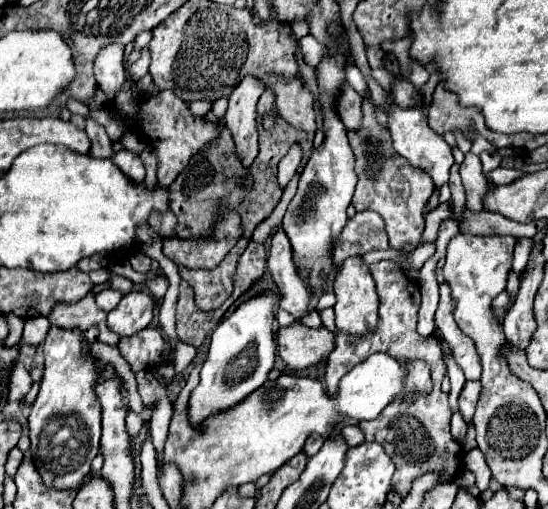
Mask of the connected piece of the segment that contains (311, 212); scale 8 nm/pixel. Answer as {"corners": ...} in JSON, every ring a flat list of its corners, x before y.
{"corners":[[330,49,330,59,322,61,322,65,316,67,318,71,318,85,322,89,322,113,324,113,324,125,326,125,326,139,320,147,312,149,312,155,308,163,304,165,304,171,300,175,298,191,292,197,286,215,282,219,282,229,288,235,292,249,294,249,294,265,298,267,298,273,306,277,306,285,312,293,320,293,328,273,334,269,334,243,338,235,342,233,348,215,346,209,352,201,354,185,356,185,356,173,354,173,354,155,348,145,346,137,346,127,342,121,338,121,334,113,334,101,340,93,340,87,344,83,344,71,342,65,350,61,344,57,342,51,332,51]]}

